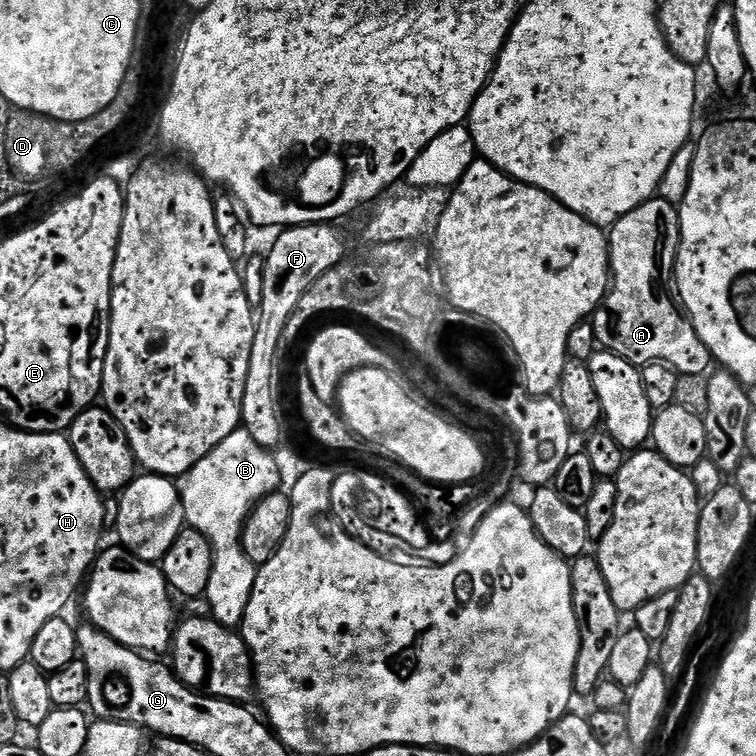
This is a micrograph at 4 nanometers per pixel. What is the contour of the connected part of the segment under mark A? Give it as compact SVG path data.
M659 198L650 199L638 206L638 210L630 210L630 214L613 224L607 238L610 287L606 306L597 308L590 320L592 329L596 331L597 345L637 366L660 360L682 376L704 376L713 367L712 355L698 338L692 321L674 295L676 251L680 248L680 214L677 205Z

